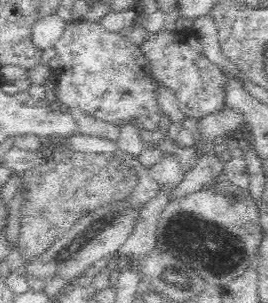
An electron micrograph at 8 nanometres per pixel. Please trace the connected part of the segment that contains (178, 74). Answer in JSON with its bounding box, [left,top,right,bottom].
[139,26,229,120]

